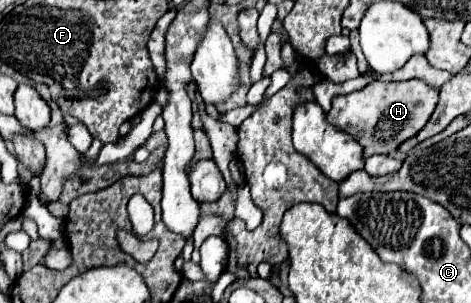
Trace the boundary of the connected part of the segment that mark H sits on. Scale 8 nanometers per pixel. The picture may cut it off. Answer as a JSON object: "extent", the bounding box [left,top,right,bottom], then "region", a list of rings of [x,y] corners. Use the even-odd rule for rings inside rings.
{"extent":[326,79,438,157],"region":[[[420,79],[408,81],[372,81],[360,91],[352,91],[348,95],[336,95],[332,99],[332,109],[326,113],[326,121],[344,129],[344,133],[352,135],[364,149],[364,157],[372,155],[390,155],[400,143],[414,137],[434,113],[438,101],[438,91],[428,87]]]}

